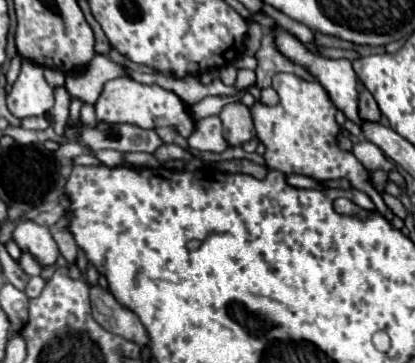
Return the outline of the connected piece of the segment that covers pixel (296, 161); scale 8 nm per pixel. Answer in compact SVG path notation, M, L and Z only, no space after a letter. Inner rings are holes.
M275 74L273 76L275 92L279 94L277 106L265 106L257 102L251 112L255 120L255 130L259 140L267 146L265 162L269 168L281 170L285 174L303 174L315 180L337 180L345 178L353 188L365 192L377 206L379 214L387 212L387 206L371 184L371 172L351 154L337 146L339 124L335 120L337 108L329 100L327 92L319 82L307 82L295 74Z

